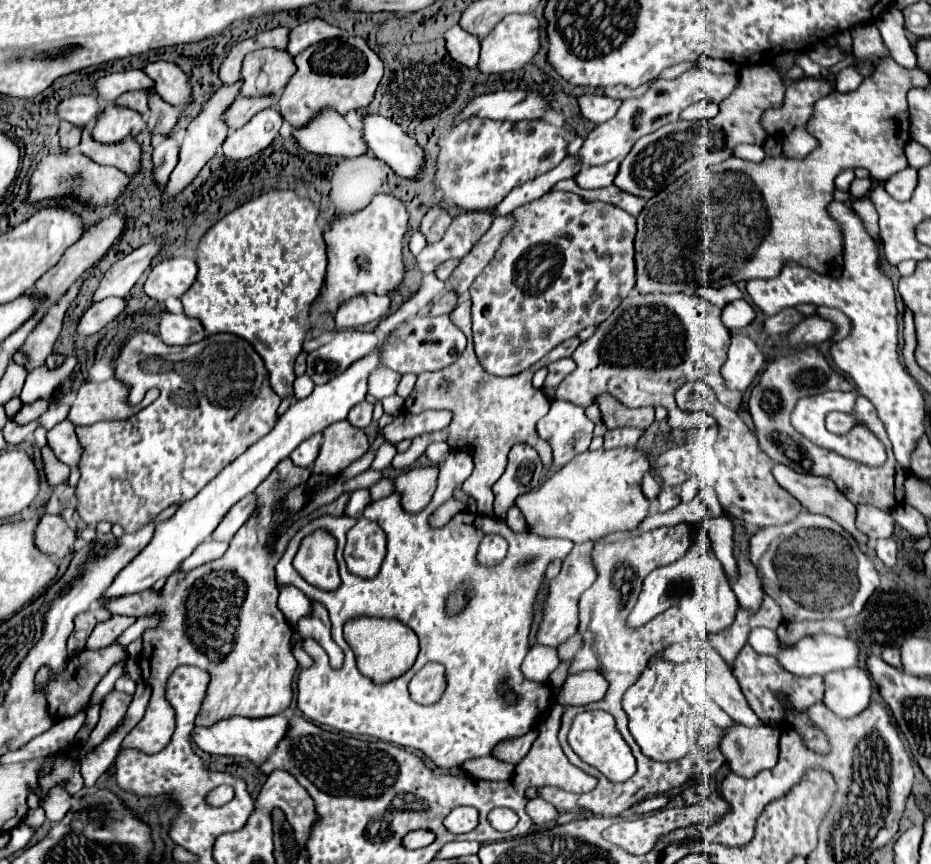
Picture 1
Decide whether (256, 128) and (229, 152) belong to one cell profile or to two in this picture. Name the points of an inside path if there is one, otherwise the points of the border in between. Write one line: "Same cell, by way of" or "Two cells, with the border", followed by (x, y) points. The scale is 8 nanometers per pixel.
Same cell, by way of (246, 143)

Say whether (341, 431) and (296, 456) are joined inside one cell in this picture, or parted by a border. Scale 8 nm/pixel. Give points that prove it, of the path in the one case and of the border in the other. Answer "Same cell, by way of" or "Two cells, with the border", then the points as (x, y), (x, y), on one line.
Two cells, with the border (311, 469), (311, 467), (314, 465), (314, 462), (316, 461), (316, 458), (318, 457), (318, 454), (320, 453), (320, 448), (323, 442), (323, 433)

